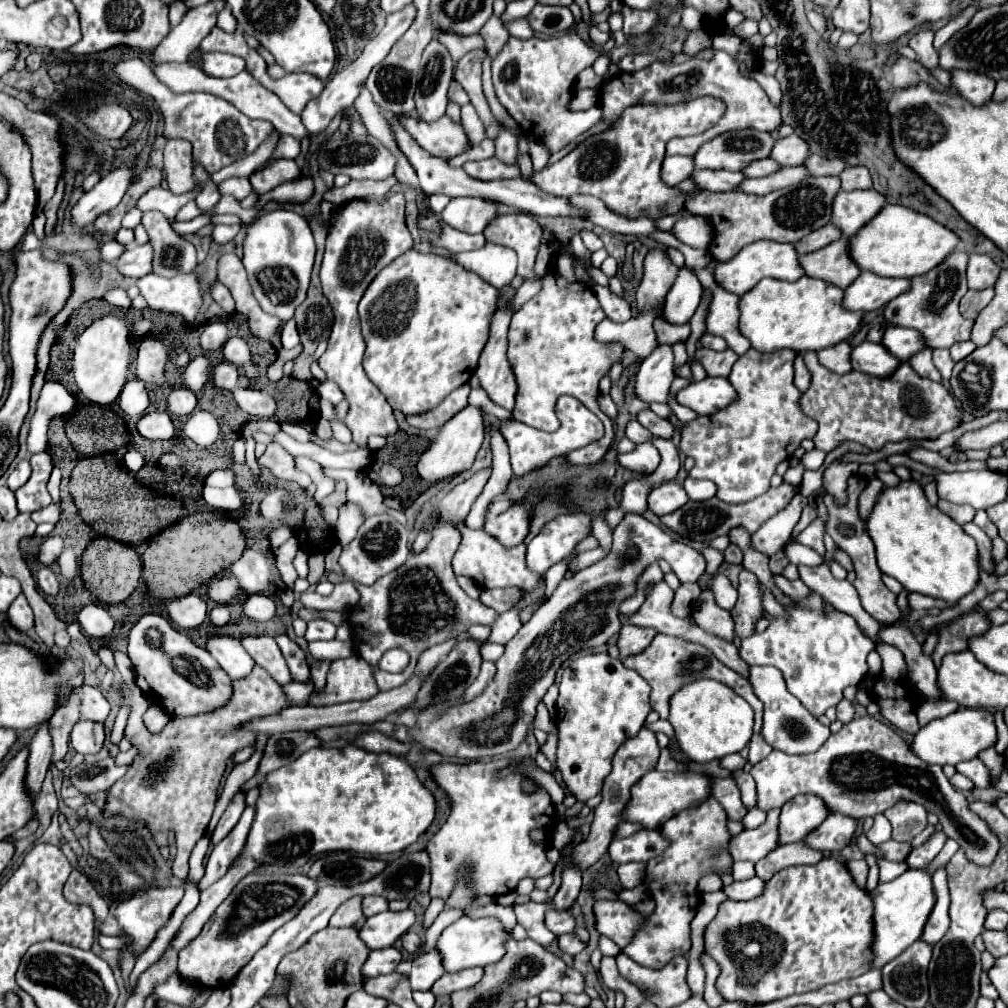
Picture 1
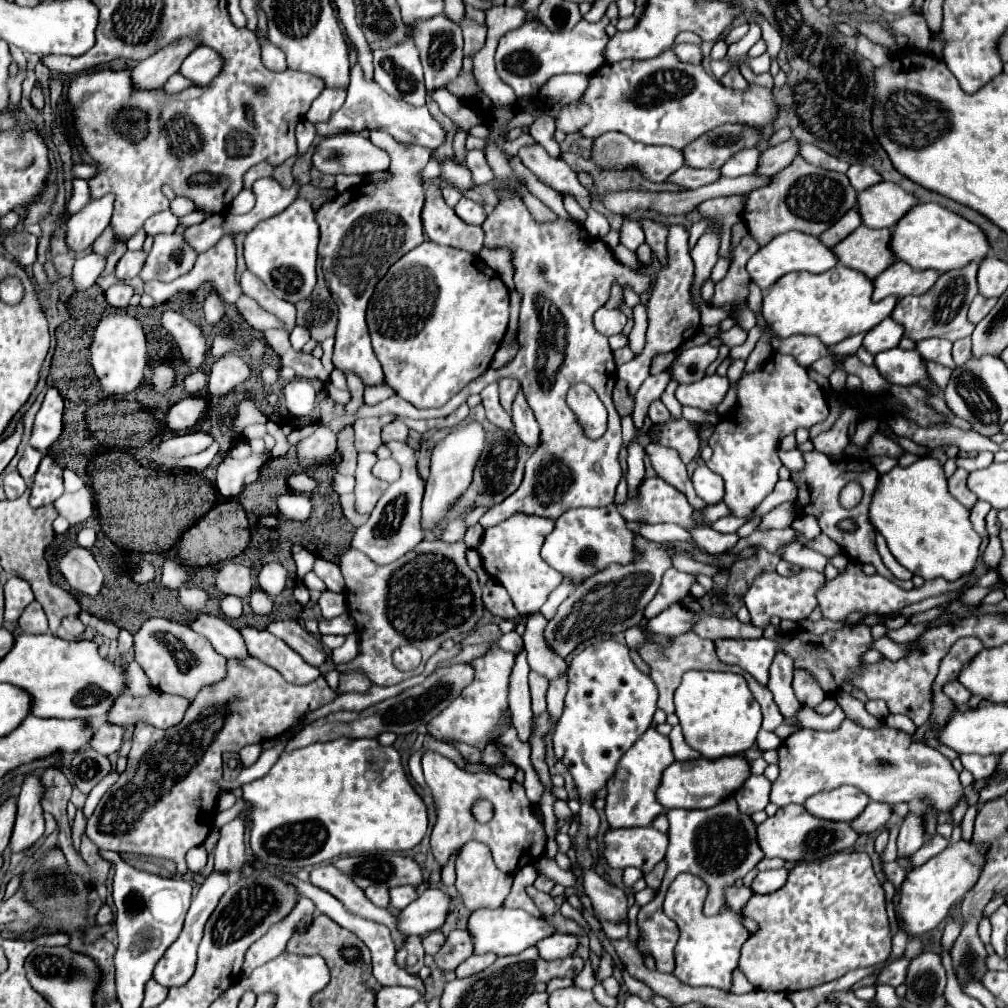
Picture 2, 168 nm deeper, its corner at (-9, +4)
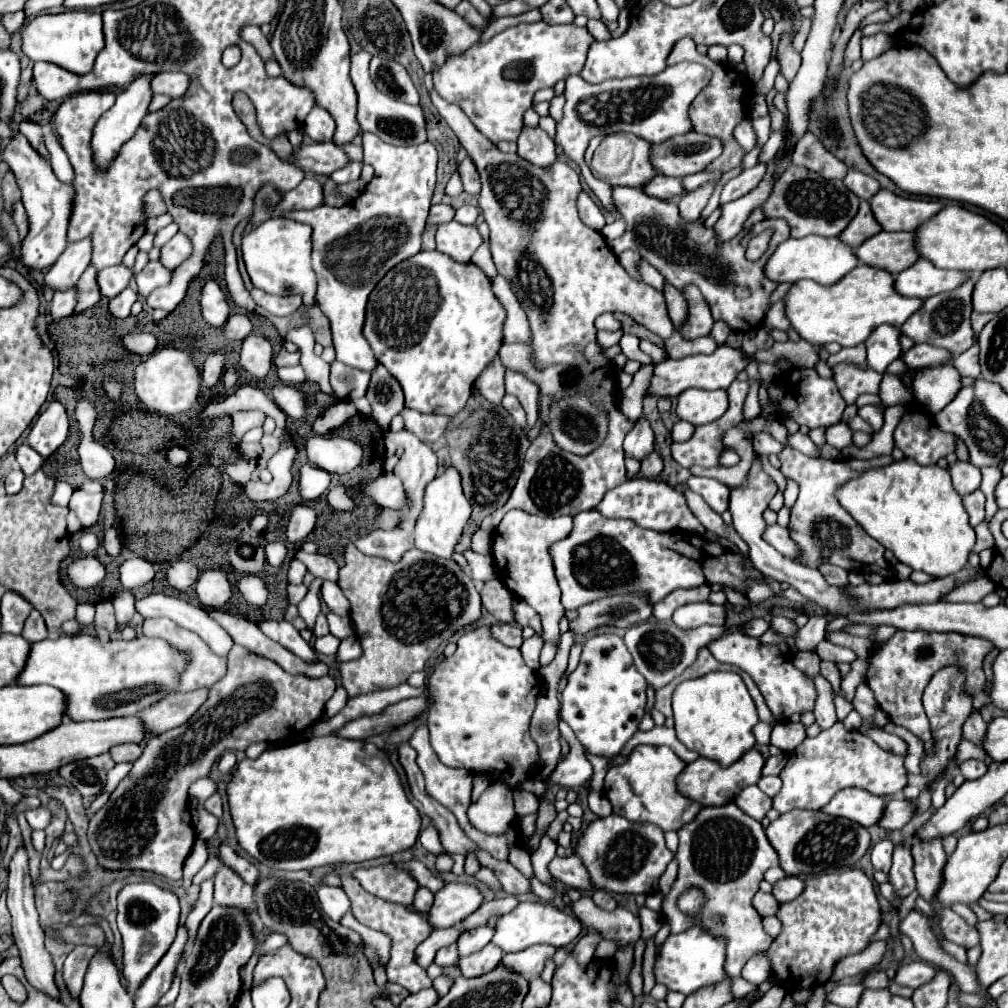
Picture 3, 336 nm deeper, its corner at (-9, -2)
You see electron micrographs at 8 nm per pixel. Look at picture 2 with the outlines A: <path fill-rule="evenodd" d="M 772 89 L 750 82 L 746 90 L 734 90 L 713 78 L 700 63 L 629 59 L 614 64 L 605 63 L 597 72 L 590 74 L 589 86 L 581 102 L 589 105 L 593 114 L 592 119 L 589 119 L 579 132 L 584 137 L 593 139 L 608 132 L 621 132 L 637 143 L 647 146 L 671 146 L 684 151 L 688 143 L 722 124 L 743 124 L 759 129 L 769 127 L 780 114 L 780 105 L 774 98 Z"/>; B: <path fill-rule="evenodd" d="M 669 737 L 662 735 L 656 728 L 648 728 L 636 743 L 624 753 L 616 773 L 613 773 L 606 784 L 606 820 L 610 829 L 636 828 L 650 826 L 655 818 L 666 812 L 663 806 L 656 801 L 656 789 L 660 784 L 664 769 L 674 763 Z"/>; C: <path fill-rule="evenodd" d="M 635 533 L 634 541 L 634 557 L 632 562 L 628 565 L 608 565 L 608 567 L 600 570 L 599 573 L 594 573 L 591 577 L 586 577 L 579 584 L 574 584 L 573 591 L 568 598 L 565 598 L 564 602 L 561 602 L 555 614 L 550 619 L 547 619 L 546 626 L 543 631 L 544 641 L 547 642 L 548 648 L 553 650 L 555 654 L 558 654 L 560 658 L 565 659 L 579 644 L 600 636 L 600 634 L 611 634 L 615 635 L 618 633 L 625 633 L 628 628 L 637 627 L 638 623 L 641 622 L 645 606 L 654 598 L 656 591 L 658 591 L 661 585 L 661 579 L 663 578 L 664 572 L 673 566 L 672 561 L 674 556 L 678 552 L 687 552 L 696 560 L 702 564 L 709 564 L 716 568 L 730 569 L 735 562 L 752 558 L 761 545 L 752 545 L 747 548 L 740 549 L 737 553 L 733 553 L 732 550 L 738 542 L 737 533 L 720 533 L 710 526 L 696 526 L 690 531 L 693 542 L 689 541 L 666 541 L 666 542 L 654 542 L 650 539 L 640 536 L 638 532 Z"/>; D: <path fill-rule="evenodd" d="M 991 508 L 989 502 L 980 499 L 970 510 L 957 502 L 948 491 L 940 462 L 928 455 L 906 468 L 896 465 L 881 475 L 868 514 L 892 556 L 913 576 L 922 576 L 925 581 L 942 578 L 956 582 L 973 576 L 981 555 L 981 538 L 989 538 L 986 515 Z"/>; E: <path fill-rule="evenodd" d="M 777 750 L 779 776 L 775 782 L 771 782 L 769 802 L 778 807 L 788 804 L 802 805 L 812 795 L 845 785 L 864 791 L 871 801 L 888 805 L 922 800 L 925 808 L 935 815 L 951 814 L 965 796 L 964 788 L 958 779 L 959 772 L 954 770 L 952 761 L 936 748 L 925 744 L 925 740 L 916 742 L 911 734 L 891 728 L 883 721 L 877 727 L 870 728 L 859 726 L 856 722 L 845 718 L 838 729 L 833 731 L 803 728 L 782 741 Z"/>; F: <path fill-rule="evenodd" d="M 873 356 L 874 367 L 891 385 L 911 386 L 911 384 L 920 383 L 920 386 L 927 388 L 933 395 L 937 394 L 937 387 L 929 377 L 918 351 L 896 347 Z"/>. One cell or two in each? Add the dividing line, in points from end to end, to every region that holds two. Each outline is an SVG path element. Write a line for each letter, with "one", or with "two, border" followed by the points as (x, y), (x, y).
A: one
B: one
C: two, border (692, 542), (712, 554), (731, 551)
D: two, border (970, 510), (968, 520), (981, 537)
E: one
F: one

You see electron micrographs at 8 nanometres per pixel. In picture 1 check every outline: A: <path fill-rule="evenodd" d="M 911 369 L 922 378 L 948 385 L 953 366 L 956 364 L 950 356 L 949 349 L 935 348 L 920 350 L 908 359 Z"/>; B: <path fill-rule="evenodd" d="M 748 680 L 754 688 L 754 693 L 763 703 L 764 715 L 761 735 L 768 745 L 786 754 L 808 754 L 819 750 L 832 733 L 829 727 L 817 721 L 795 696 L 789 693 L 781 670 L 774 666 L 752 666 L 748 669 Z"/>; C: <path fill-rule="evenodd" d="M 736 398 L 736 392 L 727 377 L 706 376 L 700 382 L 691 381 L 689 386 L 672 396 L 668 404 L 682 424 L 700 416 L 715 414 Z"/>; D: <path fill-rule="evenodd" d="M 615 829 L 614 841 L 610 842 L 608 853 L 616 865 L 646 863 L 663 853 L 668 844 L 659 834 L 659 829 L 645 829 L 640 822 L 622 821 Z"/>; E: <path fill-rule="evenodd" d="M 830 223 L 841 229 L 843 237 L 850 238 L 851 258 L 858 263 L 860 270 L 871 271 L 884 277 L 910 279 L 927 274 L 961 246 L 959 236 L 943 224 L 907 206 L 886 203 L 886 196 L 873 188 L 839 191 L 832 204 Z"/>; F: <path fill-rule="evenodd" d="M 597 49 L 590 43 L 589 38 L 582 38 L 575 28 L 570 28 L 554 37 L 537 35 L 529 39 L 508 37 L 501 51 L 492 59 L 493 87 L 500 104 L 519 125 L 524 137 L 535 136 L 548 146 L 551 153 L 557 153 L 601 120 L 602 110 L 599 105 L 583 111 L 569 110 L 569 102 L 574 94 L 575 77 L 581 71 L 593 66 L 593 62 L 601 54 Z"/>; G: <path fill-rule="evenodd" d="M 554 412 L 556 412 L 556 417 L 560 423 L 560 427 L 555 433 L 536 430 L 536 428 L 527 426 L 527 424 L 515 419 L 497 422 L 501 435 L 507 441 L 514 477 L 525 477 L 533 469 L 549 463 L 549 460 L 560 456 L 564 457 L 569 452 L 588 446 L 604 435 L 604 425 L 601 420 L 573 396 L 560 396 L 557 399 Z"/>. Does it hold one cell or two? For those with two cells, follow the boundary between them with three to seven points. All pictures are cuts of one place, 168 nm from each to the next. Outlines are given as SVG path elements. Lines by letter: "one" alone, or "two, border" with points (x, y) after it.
A: two, border (932, 349), (931, 361), (940, 374), (942, 382)
B: one
C: two, border (674, 396), (674, 399), (681, 406), (686, 406), (700, 415)
D: two, border (644, 829), (640, 829), (631, 835), (614, 839)
E: two, border (886, 203), (857, 233), (849, 237)
F: one
G: one

